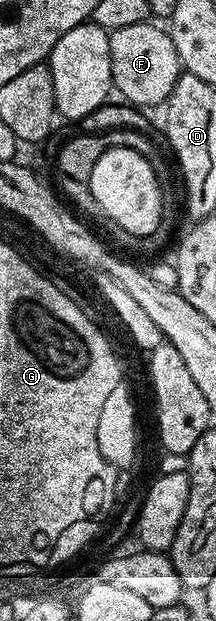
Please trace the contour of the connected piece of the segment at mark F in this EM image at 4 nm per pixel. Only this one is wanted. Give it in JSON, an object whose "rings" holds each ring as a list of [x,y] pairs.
{"rings":[[[150,21],[139,25],[127,25],[109,36],[111,49],[111,73],[116,94],[124,102],[138,108],[150,109],[158,103],[164,104],[175,89],[177,78],[183,73],[175,45],[164,26]]]}

